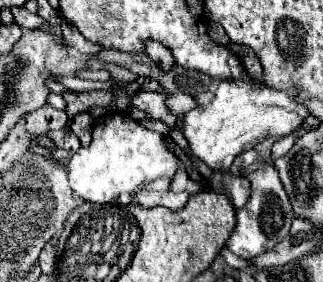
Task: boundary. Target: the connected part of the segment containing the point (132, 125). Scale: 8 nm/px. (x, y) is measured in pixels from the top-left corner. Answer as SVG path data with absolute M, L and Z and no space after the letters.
M108 113L92 129L92 143L74 153L68 163L72 191L90 203L112 203L120 193L132 193L158 177L172 177L178 157L166 145L166 137L134 121L128 113Z

